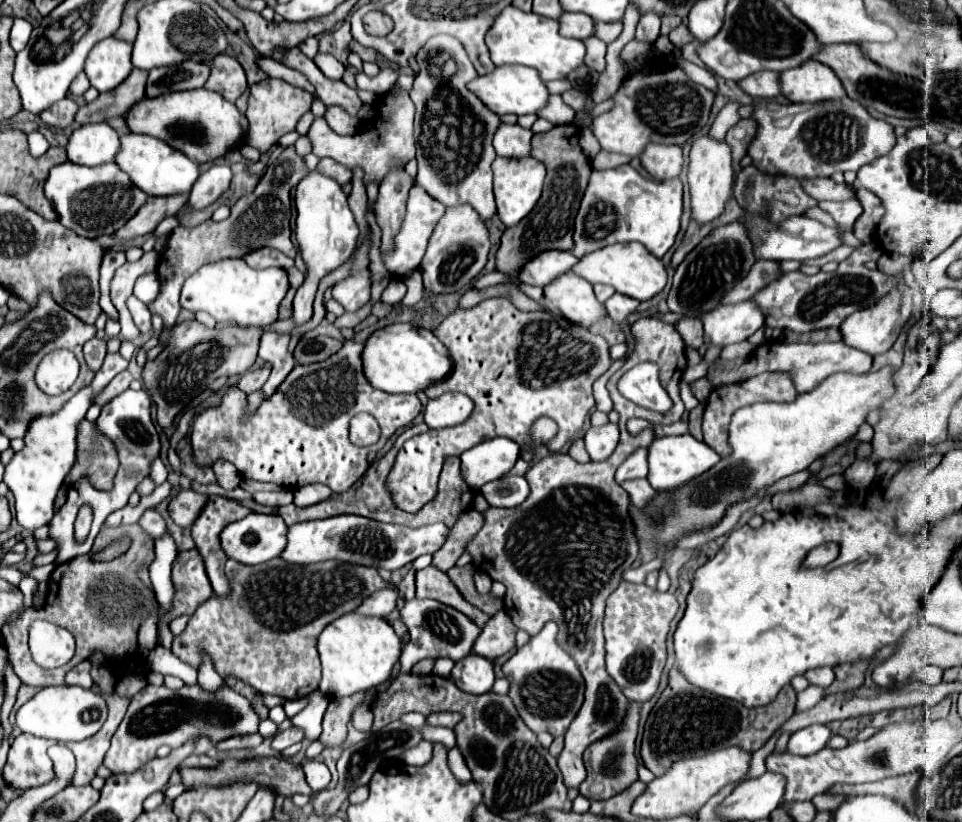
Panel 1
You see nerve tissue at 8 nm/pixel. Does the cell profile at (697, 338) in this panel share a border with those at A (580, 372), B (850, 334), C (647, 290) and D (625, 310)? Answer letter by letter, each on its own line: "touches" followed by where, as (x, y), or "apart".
A: apart
B: apart
C: apart
D: apart

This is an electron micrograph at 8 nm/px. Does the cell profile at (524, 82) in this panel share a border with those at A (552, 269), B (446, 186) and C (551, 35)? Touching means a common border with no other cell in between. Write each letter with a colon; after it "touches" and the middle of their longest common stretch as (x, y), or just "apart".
A: apart
B: touches (480, 99)
C: touches (525, 65)

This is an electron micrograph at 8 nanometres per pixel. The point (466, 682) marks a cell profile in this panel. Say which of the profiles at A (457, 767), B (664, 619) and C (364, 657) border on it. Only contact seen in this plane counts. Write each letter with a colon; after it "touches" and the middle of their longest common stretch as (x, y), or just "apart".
A: apart
B: apart
C: apart

